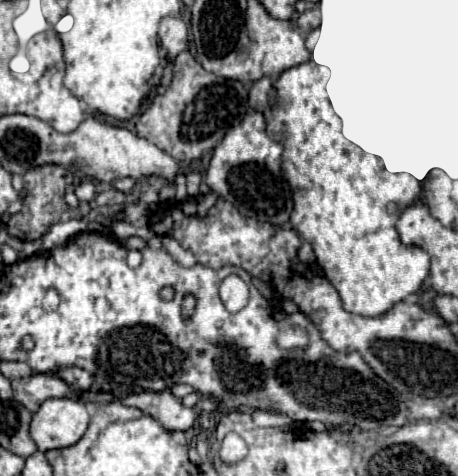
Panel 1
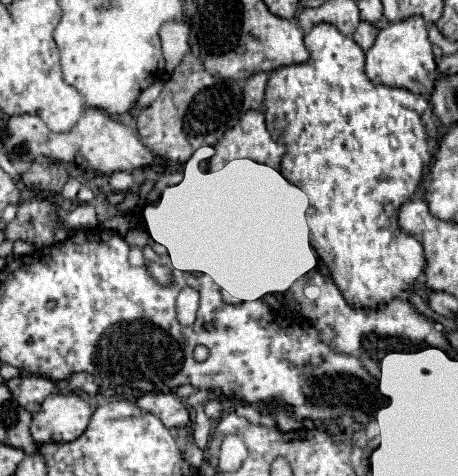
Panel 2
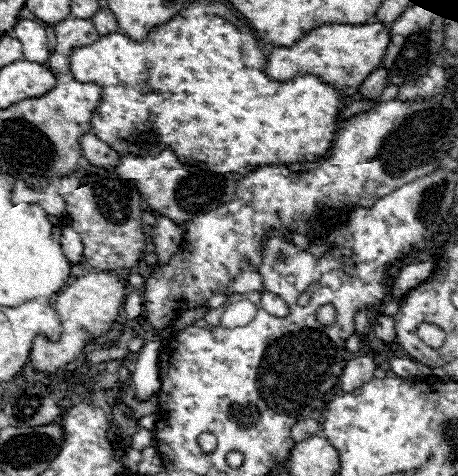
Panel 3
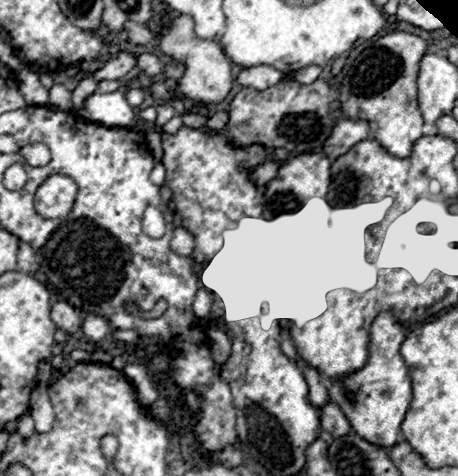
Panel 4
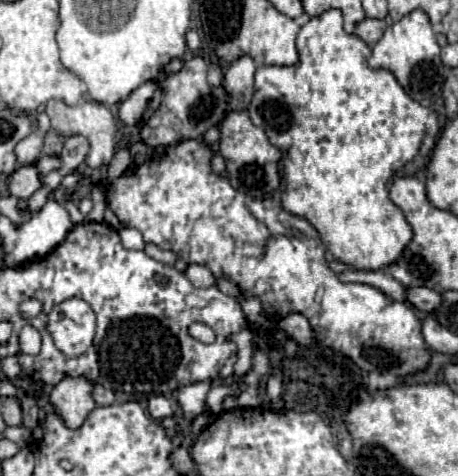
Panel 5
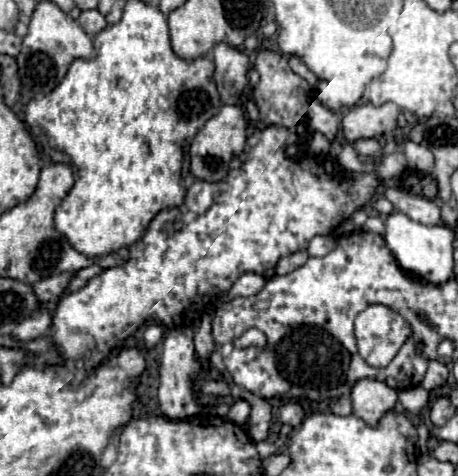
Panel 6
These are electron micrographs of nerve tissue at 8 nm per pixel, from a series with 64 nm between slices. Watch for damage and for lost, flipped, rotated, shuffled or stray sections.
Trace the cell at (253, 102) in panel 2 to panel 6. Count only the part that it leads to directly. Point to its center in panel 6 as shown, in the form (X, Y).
(229, 67)

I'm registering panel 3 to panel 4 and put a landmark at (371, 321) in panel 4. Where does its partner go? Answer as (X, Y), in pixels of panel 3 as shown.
(265, 80)

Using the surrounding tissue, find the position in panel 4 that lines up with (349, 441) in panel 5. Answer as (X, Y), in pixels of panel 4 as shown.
(178, 468)

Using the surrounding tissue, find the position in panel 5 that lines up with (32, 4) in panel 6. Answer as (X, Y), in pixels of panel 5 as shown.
(432, 11)

